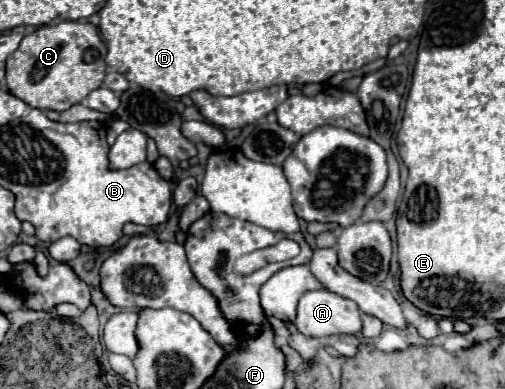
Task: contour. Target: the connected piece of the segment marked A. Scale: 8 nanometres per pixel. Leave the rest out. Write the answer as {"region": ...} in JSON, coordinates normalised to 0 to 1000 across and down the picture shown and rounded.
{"region":[[[632,743],[596,758],[588,820],[580,830],[588,851],[608,866],[651,866],[671,856],[703,861],[715,851],[715,799],[695,769]]]}

